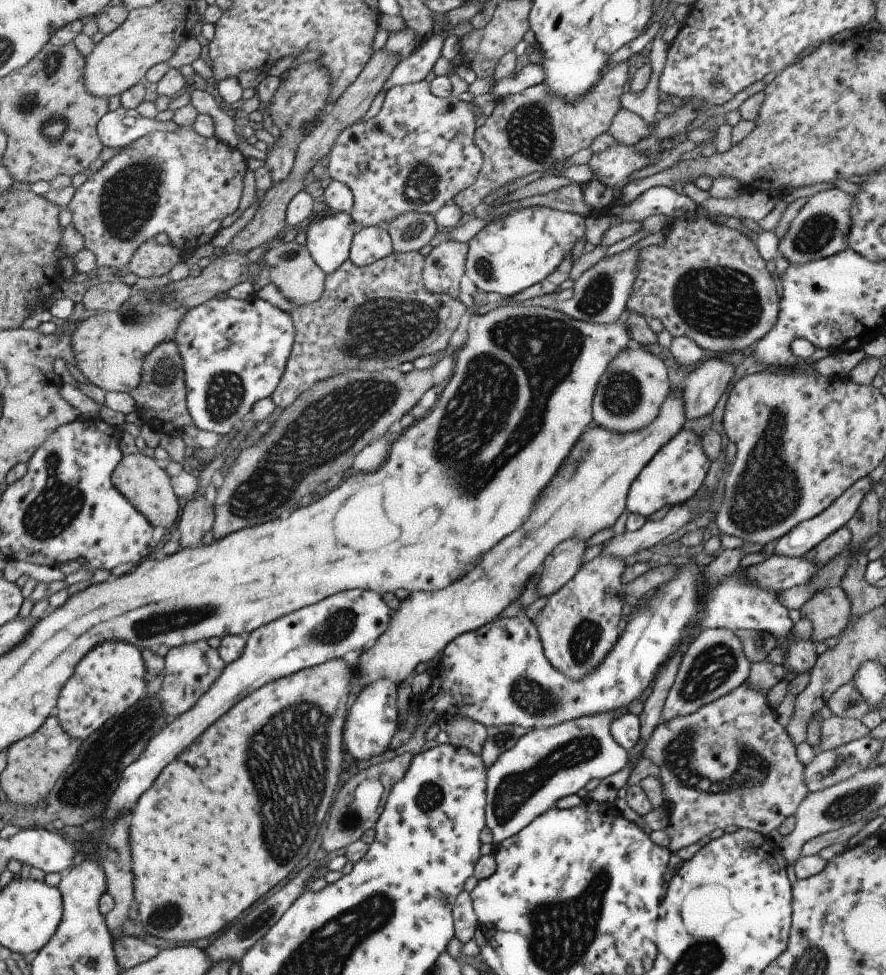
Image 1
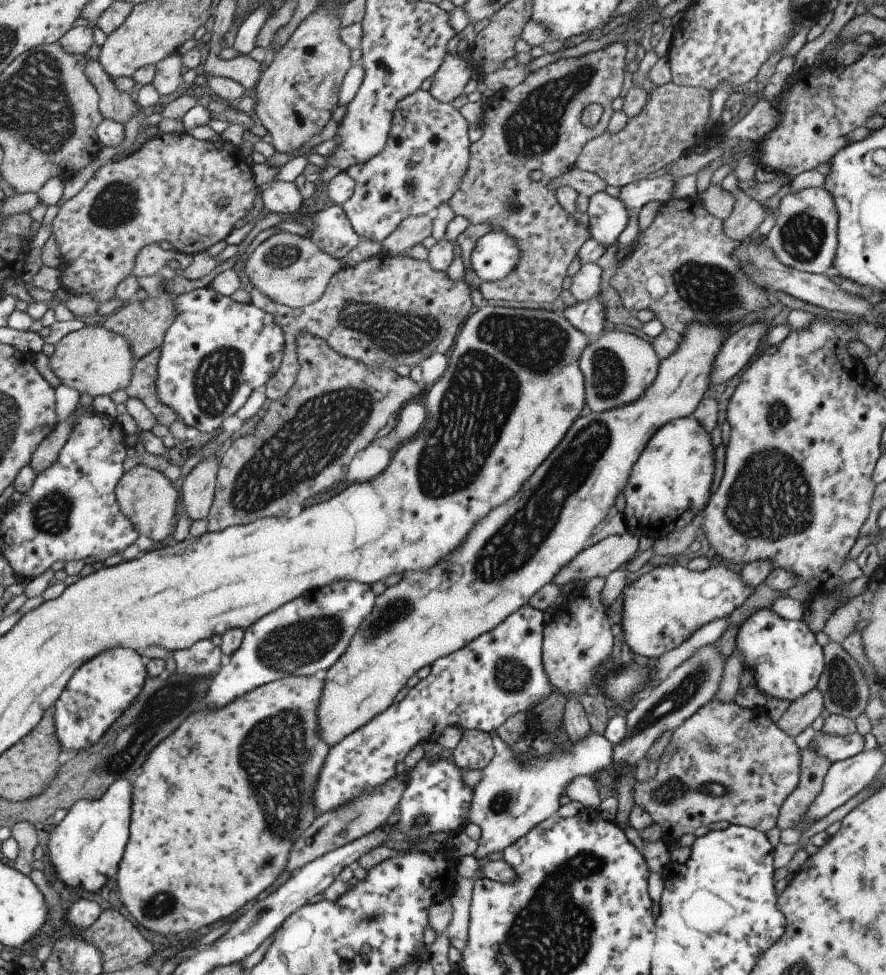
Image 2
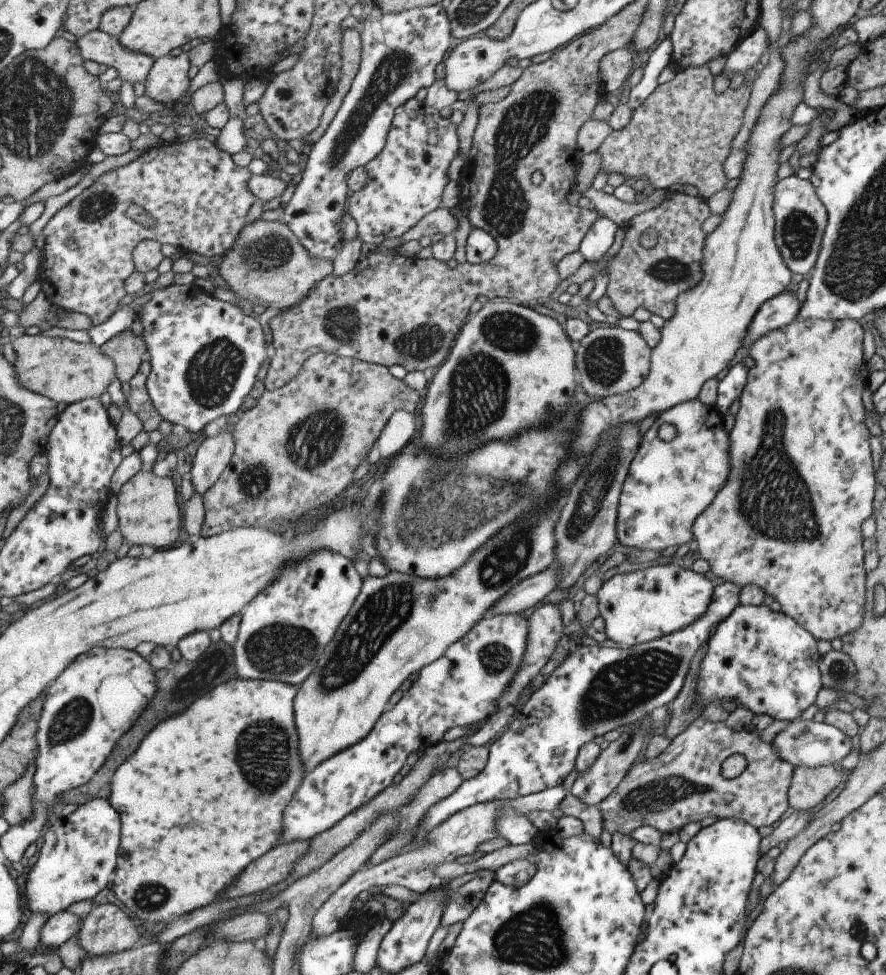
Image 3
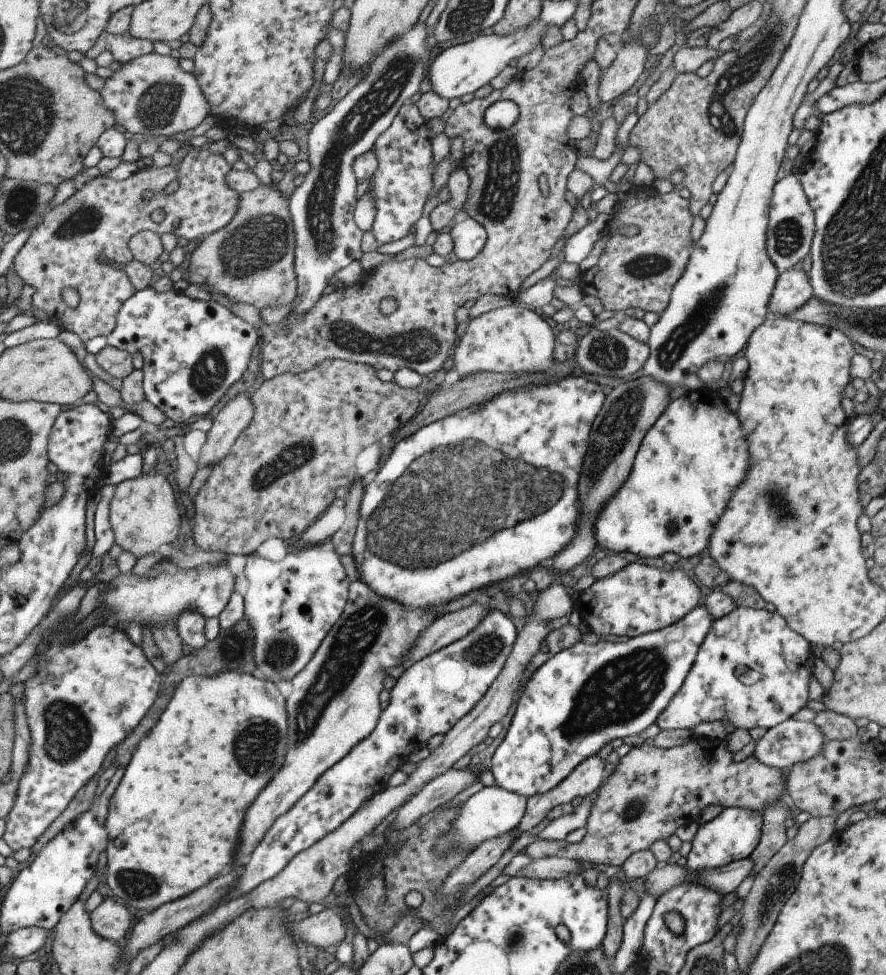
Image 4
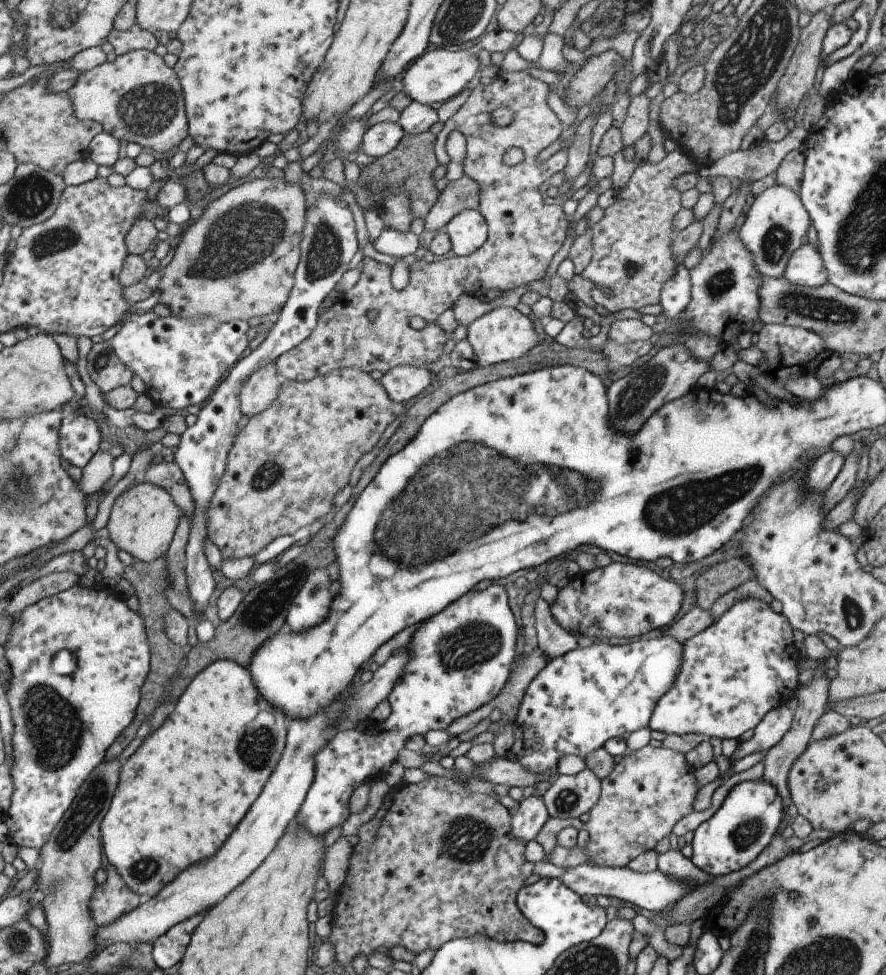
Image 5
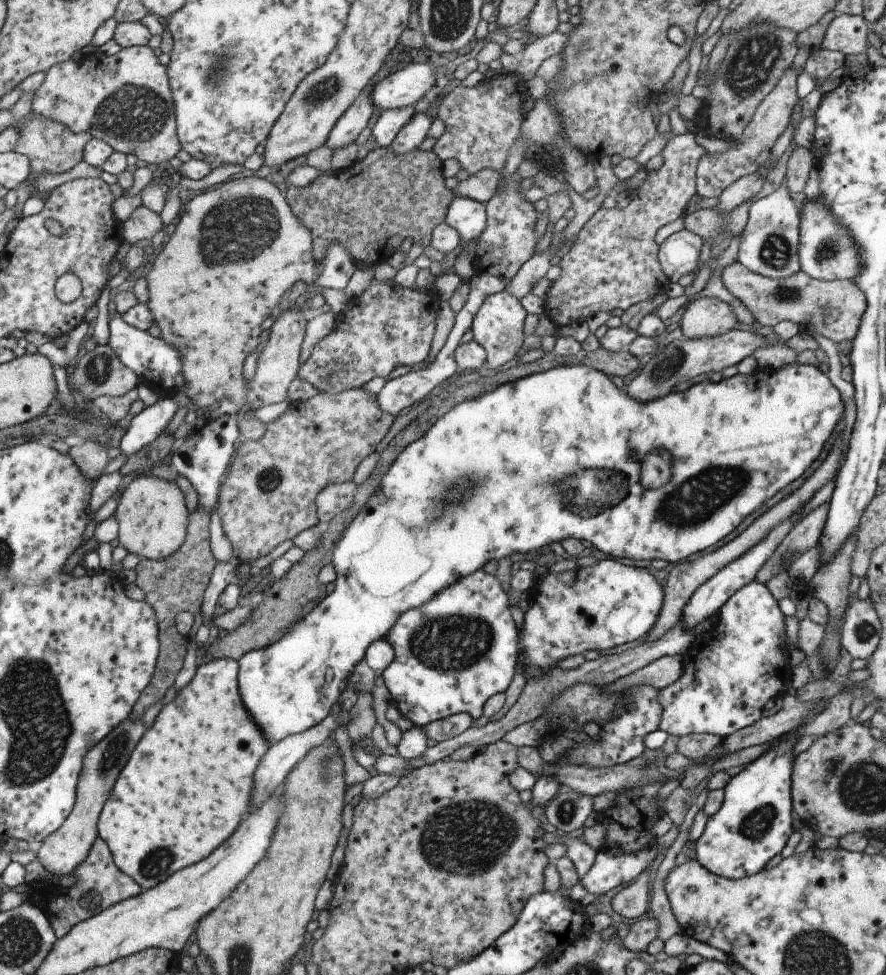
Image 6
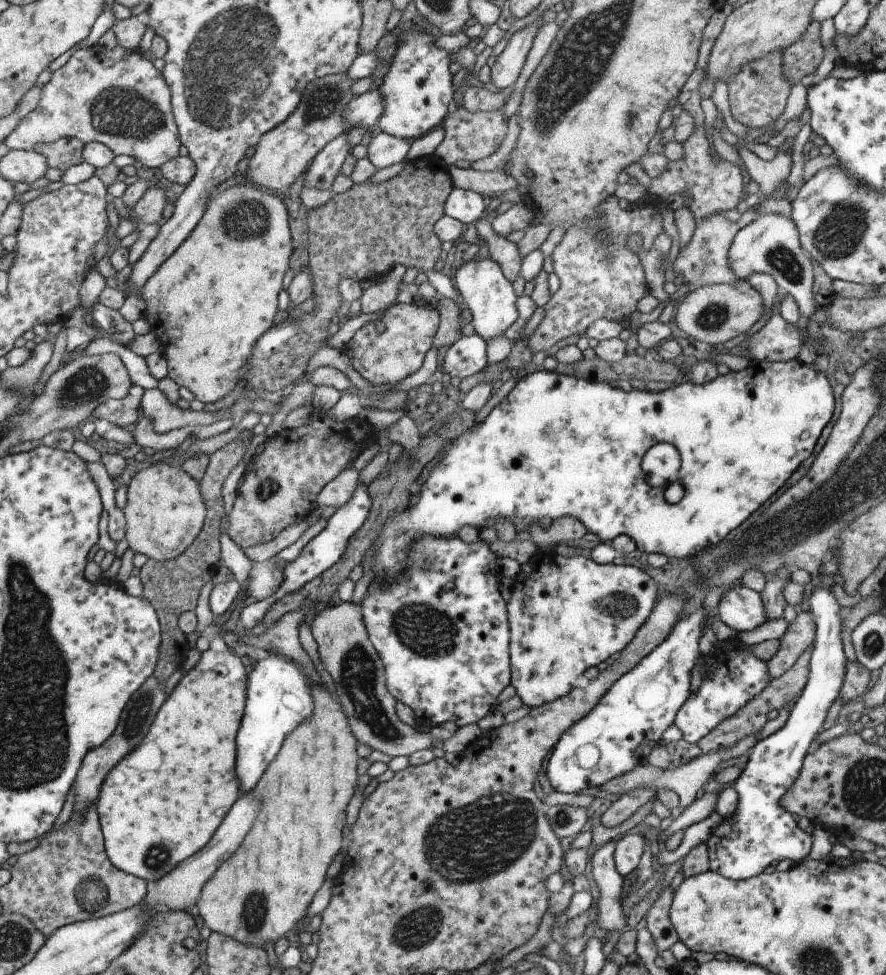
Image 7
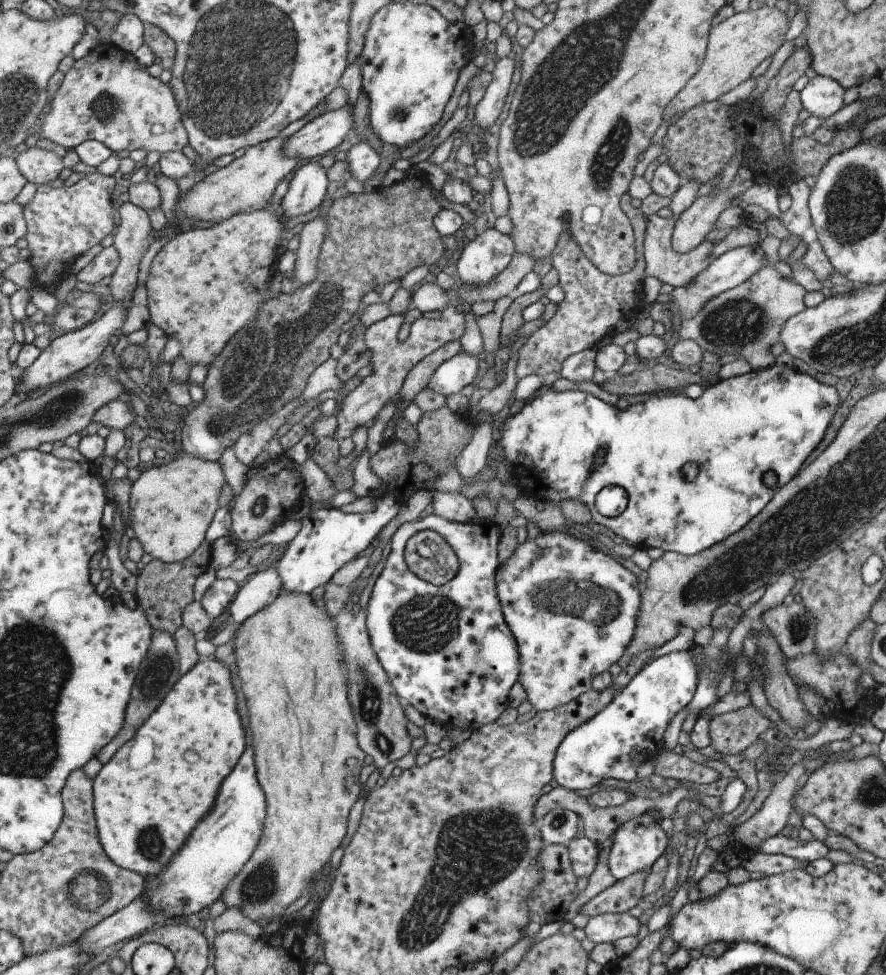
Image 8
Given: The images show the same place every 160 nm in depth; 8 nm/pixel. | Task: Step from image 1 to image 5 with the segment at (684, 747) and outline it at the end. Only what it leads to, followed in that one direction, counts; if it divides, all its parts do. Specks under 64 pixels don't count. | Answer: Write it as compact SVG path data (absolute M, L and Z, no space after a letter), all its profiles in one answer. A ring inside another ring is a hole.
M645 745L623 756L611 769L611 772L600 780L600 793L597 802L591 807L586 828L588 842L585 850L576 846L572 849L553 846L545 861L555 866L574 867L587 861L605 867L626 867L630 860L637 858L645 851L653 851L655 844L664 836L669 836L671 827L677 820L691 812L691 803L695 793L701 788L694 784L694 770L684 759L684 755L665 747L654 748Z

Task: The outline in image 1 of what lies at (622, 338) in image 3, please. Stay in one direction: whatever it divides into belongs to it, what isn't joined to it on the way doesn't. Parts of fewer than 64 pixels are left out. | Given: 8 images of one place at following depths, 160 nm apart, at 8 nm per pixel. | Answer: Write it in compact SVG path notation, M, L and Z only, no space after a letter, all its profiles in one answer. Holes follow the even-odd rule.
M629 342L608 362L599 377L591 402L592 420L596 425L618 433L647 426L658 413L659 405L662 405L669 388L662 359L657 354L644 350L641 345Z

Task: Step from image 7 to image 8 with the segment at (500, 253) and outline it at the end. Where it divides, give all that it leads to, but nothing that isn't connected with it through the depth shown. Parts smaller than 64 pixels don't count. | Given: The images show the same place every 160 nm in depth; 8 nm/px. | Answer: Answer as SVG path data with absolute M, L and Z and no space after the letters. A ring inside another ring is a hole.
M515 287L507 296L498 298L494 302L491 312L487 312L487 314L481 316L473 315L480 336L482 337L482 342L484 344L483 355L486 358L495 360L495 354L499 350L499 332L502 316L505 314L510 302L521 295L519 293L517 287Z

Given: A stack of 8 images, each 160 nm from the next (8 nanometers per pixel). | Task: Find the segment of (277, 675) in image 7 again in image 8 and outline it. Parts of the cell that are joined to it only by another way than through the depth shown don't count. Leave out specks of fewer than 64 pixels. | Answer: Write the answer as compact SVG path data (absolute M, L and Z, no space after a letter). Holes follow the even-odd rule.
M245 748L231 774L221 782L213 808L197 822L179 852L158 873L143 876L140 894L150 913L163 919L186 918L213 904L255 850L264 818L265 798L255 778L251 748Z

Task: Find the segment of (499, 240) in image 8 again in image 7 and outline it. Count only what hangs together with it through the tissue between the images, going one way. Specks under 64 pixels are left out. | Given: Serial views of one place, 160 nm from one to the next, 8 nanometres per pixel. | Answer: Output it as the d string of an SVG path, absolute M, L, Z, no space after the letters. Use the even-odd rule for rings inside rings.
M474 250L466 254L465 263L455 272L453 286L456 287L462 306L471 311L475 335L483 340L491 340L495 336L507 333L519 319L515 302L517 296L512 285L503 277L499 264L491 260L491 256L474 258Z

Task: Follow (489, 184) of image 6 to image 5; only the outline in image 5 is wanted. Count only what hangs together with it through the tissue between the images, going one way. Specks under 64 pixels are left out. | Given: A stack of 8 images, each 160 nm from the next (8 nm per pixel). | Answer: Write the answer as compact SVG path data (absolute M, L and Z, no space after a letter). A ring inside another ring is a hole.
M461 176L439 192L435 204L429 209L423 223L423 231L434 234L443 229L452 216L465 209L477 209L479 185L468 176Z

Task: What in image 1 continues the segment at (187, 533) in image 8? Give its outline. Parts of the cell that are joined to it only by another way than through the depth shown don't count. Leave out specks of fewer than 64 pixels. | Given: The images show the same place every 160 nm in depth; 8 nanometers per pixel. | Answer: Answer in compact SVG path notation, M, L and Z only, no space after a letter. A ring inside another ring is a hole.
M140 452L123 456L113 469L110 481L153 528L161 526L167 530L175 522L179 503L174 495L170 478L165 473L163 465L155 458L144 456Z

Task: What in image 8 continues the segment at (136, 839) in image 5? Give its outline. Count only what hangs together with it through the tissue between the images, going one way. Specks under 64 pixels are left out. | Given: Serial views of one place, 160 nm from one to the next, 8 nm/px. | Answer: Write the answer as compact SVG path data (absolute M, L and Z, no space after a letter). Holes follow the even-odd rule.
M213 656L195 663L173 683L167 694L164 694L159 708L155 707L155 710L148 714L148 717L143 721L143 726L139 726L139 730L135 732L135 736L129 742L120 746L117 752L106 763L102 764L99 772L94 776L92 780L92 809L98 841L107 858L110 858L111 862L114 862L117 866L142 876L158 873L159 869L169 862L171 854L183 844L183 840L187 838L191 828L194 828L195 822L211 808L221 780L231 772L231 768L237 764L239 756L243 754L243 750L245 750L245 734L243 734L243 728L241 728L241 720L239 720L237 712L235 712L235 692L233 692L231 682L229 682L227 663L215 661Z

